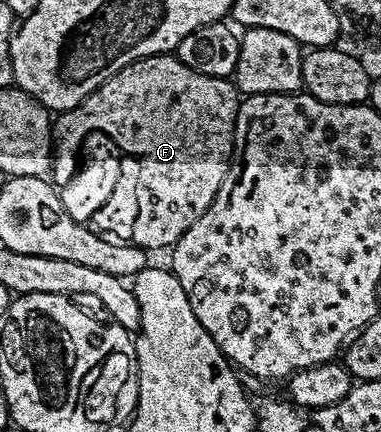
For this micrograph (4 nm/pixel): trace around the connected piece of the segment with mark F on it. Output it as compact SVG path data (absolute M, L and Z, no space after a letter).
M176 55L148 56L123 66L123 70L119 70L107 82L100 84L82 104L69 109L68 112L60 113L56 117L55 155L51 160L51 180L59 189L61 207L83 225L90 223L89 216L93 216L94 222L92 221L92 223L97 225L107 223L109 216L117 216L121 212L121 220L125 223L126 230L129 231L128 239L138 248L152 250L152 248L166 247L165 249L168 249L176 244L179 237L208 210L227 174L233 154L233 131L237 125L238 107L239 92L232 79L199 74L195 70L183 66L183 62L179 62Z

